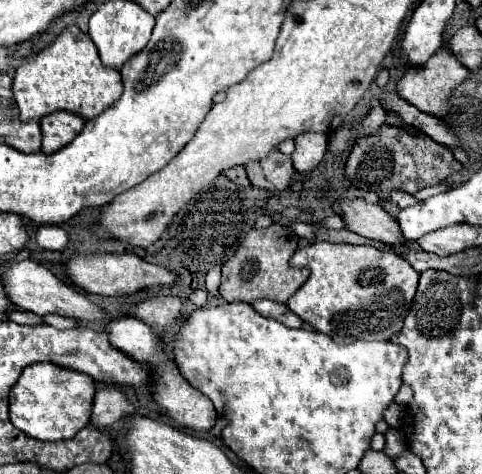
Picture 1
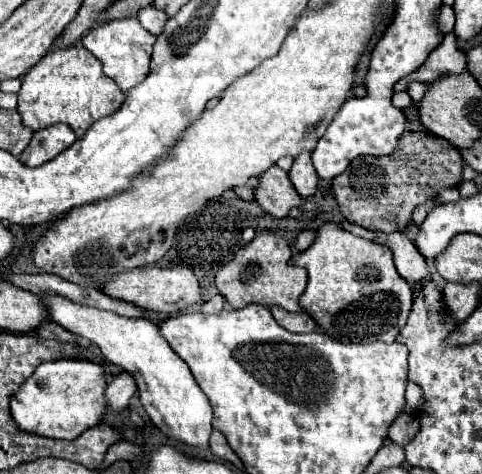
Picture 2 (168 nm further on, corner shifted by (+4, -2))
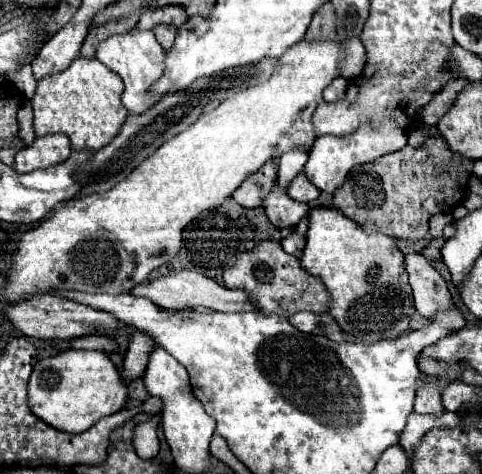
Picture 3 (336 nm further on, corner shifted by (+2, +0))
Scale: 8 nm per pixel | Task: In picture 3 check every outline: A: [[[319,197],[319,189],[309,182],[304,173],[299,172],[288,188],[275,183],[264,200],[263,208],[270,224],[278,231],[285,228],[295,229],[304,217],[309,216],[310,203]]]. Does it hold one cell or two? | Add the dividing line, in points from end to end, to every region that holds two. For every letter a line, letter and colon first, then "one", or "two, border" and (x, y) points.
A: two, border (286, 188), (285, 191), (292, 198), (308, 205)

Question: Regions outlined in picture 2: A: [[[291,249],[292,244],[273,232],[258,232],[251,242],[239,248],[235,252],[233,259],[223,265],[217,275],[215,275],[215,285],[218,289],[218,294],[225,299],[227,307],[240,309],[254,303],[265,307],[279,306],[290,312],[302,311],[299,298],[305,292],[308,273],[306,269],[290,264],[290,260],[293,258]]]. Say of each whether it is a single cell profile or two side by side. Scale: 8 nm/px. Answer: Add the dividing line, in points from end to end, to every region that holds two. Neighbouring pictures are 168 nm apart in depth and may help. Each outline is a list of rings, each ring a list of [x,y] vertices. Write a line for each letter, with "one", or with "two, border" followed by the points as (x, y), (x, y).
A: one

